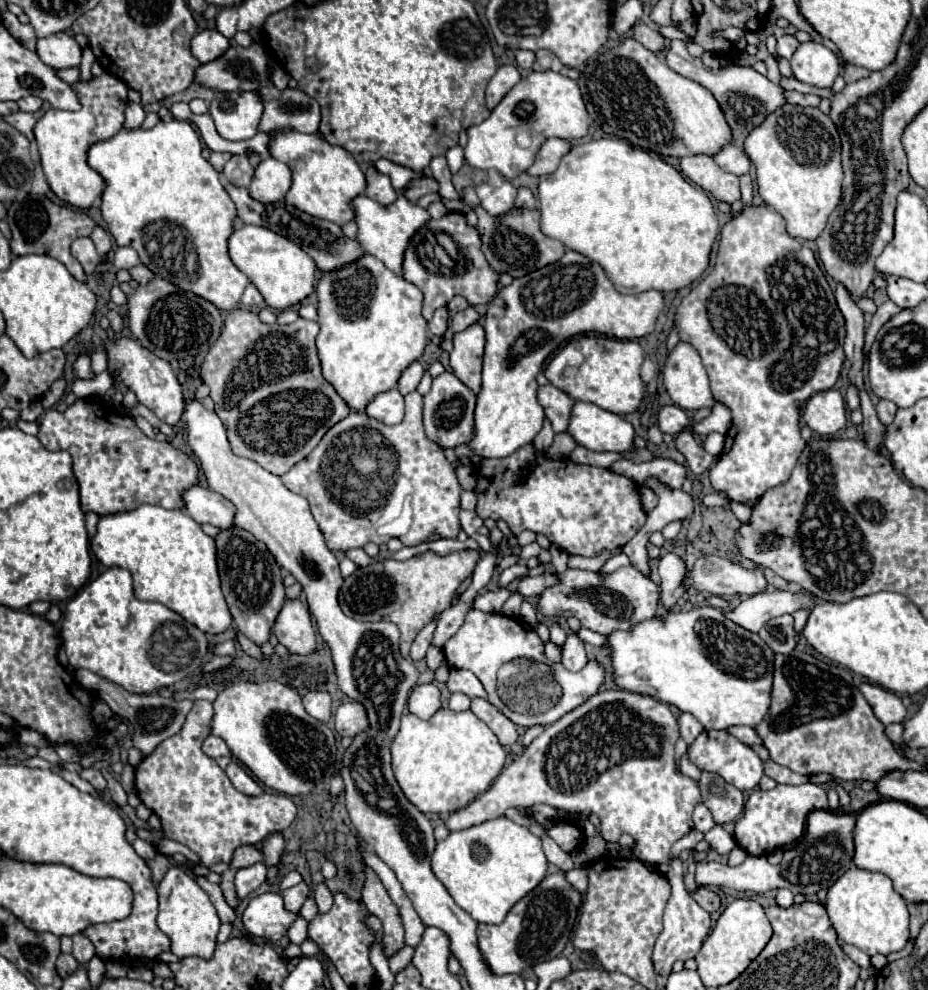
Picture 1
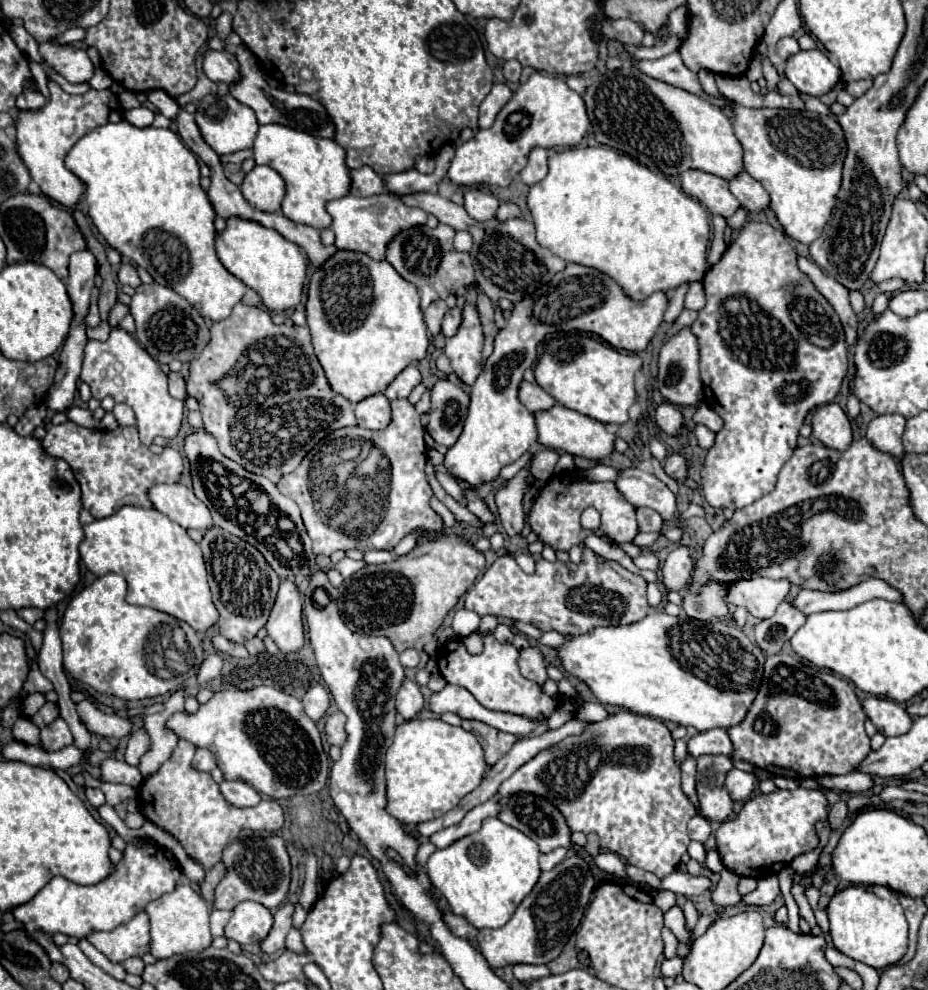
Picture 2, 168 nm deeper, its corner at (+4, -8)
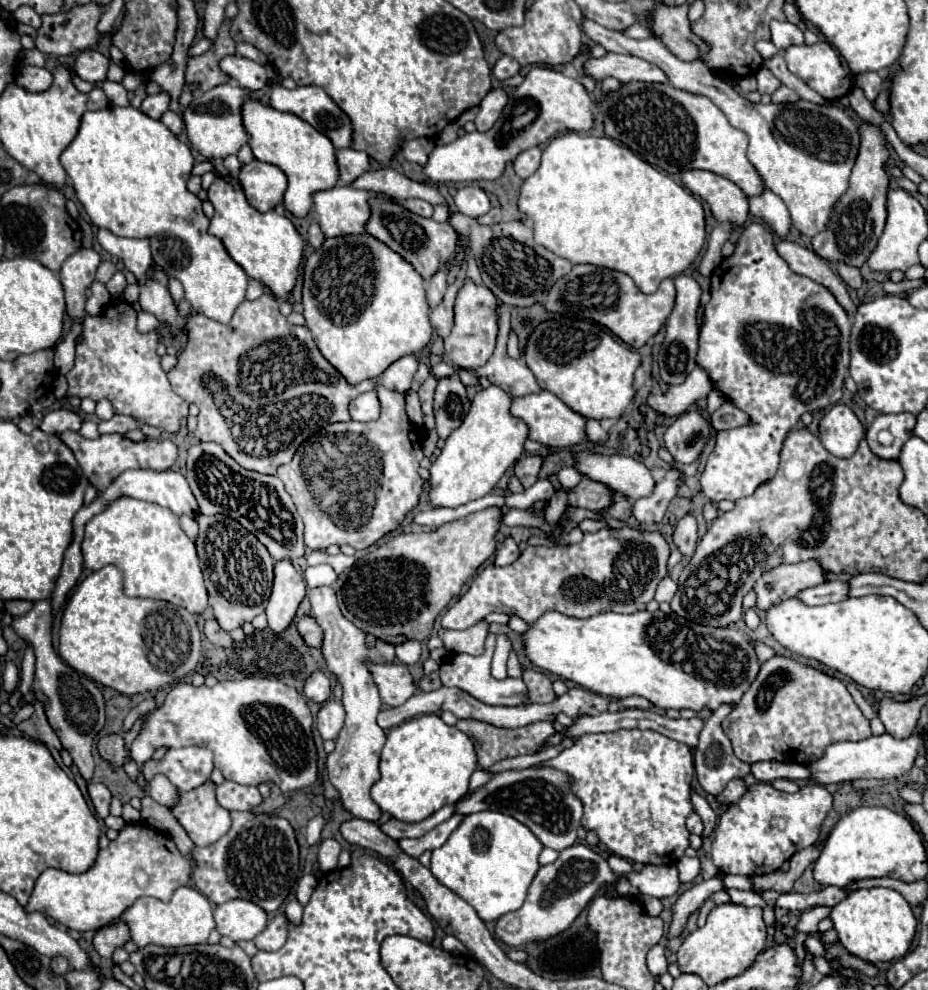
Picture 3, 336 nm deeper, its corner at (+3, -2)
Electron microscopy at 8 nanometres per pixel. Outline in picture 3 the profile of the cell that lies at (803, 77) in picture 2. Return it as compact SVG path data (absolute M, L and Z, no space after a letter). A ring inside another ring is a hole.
M824 40L812 46L790 46L784 50L784 60L794 76L804 80L826 100L838 100L852 90L850 76L838 52Z

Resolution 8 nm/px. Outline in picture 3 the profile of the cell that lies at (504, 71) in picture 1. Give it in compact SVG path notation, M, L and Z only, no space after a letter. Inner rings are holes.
M502 88L490 90L490 92L484 96L484 100L480 102L480 112L478 112L476 120L474 120L478 132L488 132L488 130L494 126L494 122L496 122L496 120L500 118L500 114L502 114L506 102L508 102L508 96L506 96L506 92L504 92Z

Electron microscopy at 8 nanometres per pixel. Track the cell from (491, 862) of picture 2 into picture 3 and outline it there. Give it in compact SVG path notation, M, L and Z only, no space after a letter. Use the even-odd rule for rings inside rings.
M476 812L462 820L446 844L432 850L430 870L442 886L464 898L488 922L524 904L528 886L540 868L538 856L542 848L542 842L530 828L516 818L500 812Z

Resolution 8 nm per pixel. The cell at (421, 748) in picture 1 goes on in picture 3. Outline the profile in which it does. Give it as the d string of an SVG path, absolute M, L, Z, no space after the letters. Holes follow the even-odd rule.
M436 714L416 716L390 730L388 740L382 750L382 758L380 758L382 778L372 786L370 794L372 794L372 800L378 804L378 808L382 812L388 812L392 818L402 820L402 822L420 822L432 816L442 806L456 804L468 792L470 776L476 768L478 768L476 752L470 738L464 732L456 730L456 726L444 724L440 716Z

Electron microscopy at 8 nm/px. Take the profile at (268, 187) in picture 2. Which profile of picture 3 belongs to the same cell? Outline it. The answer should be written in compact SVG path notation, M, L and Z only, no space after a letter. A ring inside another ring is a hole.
M252 160L250 164L242 166L238 180L248 202L260 212L272 210L284 198L286 174L274 164Z

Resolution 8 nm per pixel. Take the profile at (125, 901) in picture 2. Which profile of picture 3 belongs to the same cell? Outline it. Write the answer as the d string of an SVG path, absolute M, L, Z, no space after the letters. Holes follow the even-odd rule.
M142 822L126 824L86 872L70 874L58 868L46 868L34 886L26 910L38 910L78 932L100 930L106 922L118 920L140 896L154 896L168 902L176 888L190 882L190 876L192 862L180 854L172 838Z

